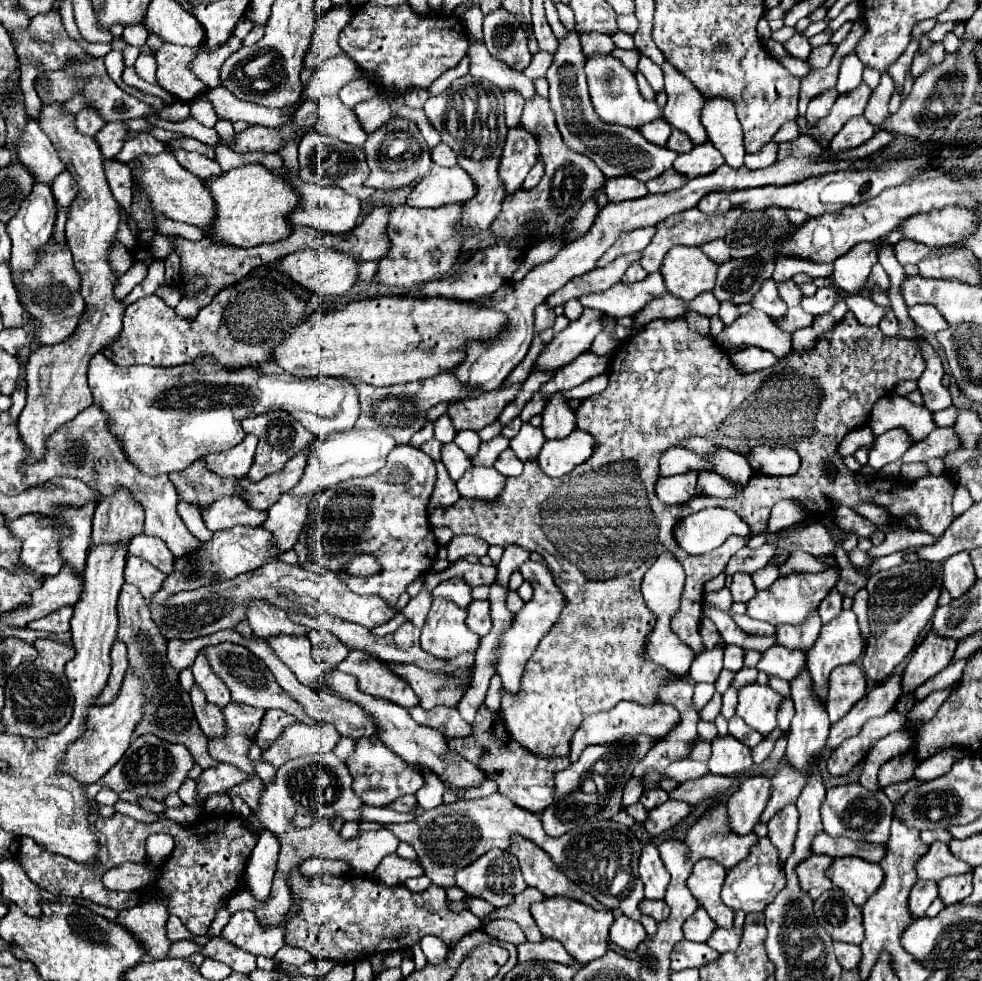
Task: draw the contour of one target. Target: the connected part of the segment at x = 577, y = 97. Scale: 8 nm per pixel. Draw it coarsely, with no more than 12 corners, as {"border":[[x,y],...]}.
{"border":[[577,34],[547,70],[565,146],[605,178],[657,178],[677,152],[605,124],[589,100]]}

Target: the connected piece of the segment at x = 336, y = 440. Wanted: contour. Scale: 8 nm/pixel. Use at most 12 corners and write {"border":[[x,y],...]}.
{"border":[[381,430],[317,438],[289,494],[307,496],[385,466]]}

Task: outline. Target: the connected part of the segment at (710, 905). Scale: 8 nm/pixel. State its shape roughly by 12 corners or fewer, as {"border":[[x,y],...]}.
{"border":[[699,860],[687,888],[717,926],[731,928],[735,912],[721,902],[727,872]]}

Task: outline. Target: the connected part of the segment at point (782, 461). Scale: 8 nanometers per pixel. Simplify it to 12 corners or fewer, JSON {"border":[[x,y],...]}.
{"border":[[755,446],[745,458],[755,474],[785,476],[799,470],[789,446]]}

